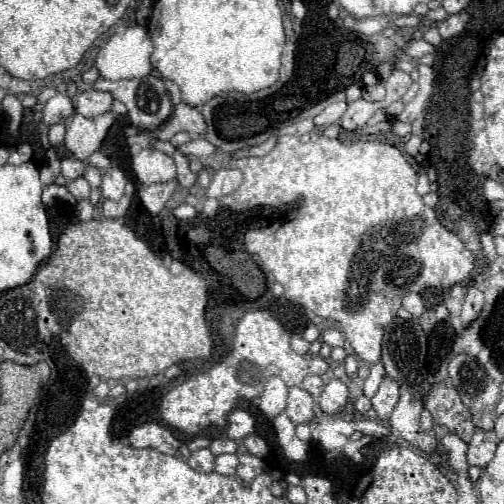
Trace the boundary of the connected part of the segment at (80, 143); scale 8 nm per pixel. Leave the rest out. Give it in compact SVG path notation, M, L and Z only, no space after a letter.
M106 112L96 118L84 118L82 114L76 114L70 122L66 122L64 146L78 160L88 160L100 148L114 120L116 116L112 112Z

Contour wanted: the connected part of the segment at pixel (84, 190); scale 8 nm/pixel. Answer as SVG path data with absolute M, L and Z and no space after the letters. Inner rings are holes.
M74 178L74 180L64 180L64 182L58 182L62 186L68 188L68 192L76 198L76 200L82 200L82 198L88 198L90 196L90 186L84 178Z

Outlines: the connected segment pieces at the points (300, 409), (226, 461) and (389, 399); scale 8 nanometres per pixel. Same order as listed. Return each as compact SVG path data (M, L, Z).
M290 388L288 392L288 406L286 406L286 414L292 422L310 422L314 418L314 410L312 410L314 398L302 390L302 388Z
M222 454L222 456L216 456L214 472L230 476L230 474L236 474L236 466L238 466L238 456L236 454Z
M384 376L378 392L376 392L374 398L372 398L372 408L374 408L374 412L378 414L378 418L380 418L382 422L388 420L392 408L398 404L398 394L400 394L398 382L392 380L390 376Z

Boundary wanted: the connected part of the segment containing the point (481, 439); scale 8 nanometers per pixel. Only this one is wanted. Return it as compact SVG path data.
M476 430L470 444L468 444L468 464L470 466L478 466L478 468L486 468L490 464L490 460L494 458L494 450L498 446L498 438L494 432L486 432L486 430Z

